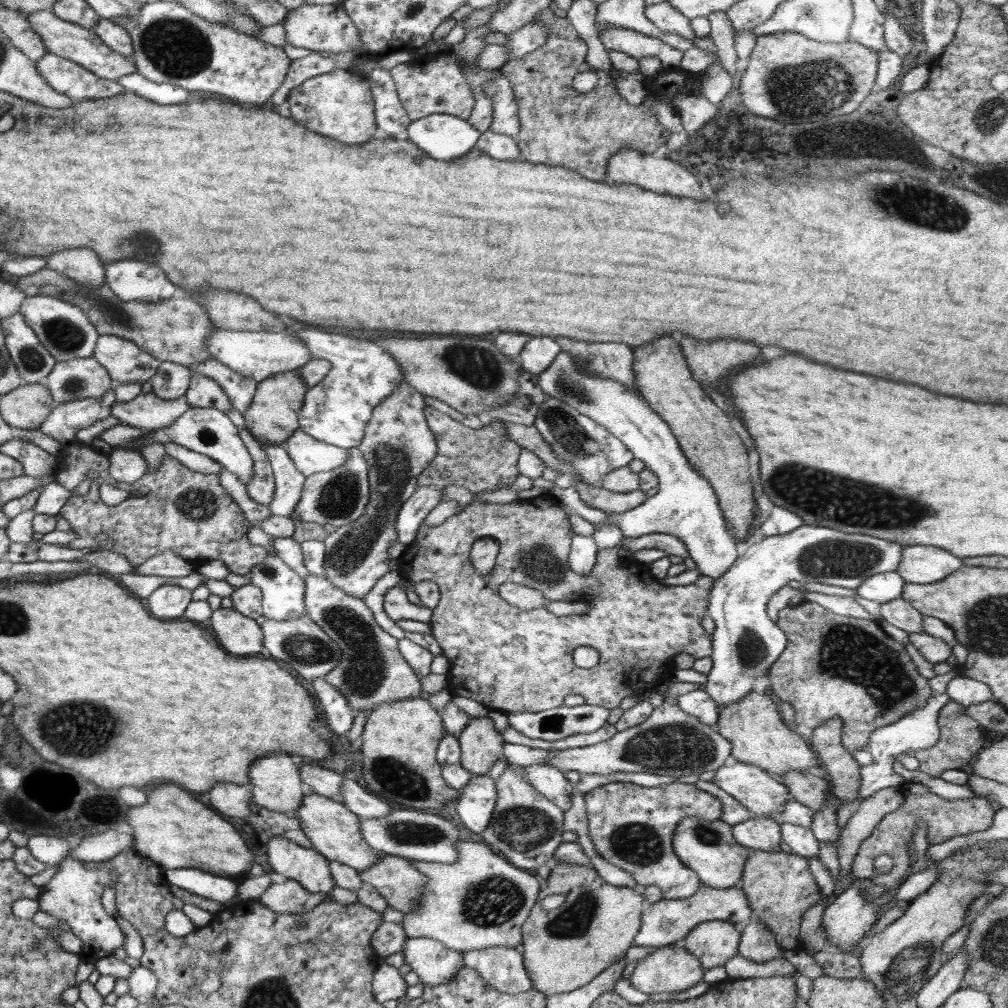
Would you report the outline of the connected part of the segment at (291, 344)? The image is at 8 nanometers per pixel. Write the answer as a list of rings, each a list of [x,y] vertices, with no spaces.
[[[216,328],[207,338],[207,349],[224,366],[252,378],[257,384],[278,373],[296,371],[311,359],[311,352],[296,335],[287,329],[282,332],[229,331]]]

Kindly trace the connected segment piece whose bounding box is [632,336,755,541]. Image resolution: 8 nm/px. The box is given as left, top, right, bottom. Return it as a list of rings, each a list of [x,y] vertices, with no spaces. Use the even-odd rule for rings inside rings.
[[[670,336],[632,349],[632,371],[636,373],[639,396],[668,424],[691,467],[712,485],[729,532],[734,539],[742,541],[751,526],[755,505],[748,453],[742,438],[732,430],[726,414],[692,378],[683,352]]]

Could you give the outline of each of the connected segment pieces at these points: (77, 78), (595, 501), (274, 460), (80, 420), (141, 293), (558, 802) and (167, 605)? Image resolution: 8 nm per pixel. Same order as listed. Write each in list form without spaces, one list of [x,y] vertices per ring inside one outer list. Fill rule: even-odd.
[[[46,53],[35,65],[40,76],[56,92],[76,102],[102,100],[126,92],[118,81],[100,78],[78,63],[52,53]]]
[[[577,479],[574,488],[578,491],[579,497],[586,504],[593,508],[600,509],[608,515],[620,514],[631,511],[646,499],[646,493],[640,488],[634,492],[610,492],[604,487],[590,486],[581,479]]]
[[[265,442],[262,448],[271,462],[276,484],[273,500],[269,504],[270,513],[274,516],[292,516],[294,507],[299,503],[306,476],[295,467],[284,445]]]
[[[111,388],[100,398],[84,398],[53,406],[39,430],[51,436],[61,445],[76,441],[76,433],[82,428],[92,426],[98,420],[111,415],[112,405],[117,402]]]
[[[112,262],[104,266],[104,274],[107,285],[124,302],[160,303],[180,294],[160,268],[144,262]]]
[[[542,764],[522,767],[521,772],[538,793],[558,808],[565,811],[572,806],[571,796],[574,784],[564,777],[564,771],[558,770],[551,764]]]
[[[162,585],[146,598],[148,609],[156,618],[182,619],[186,607],[192,602],[192,587],[183,585]]]

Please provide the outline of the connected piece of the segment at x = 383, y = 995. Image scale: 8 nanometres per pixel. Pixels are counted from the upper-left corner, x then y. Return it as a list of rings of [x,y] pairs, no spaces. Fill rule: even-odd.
[[[382,960],[373,976],[374,999],[380,1003],[404,997],[408,999],[406,989],[409,986],[403,976],[399,968],[392,967]]]

